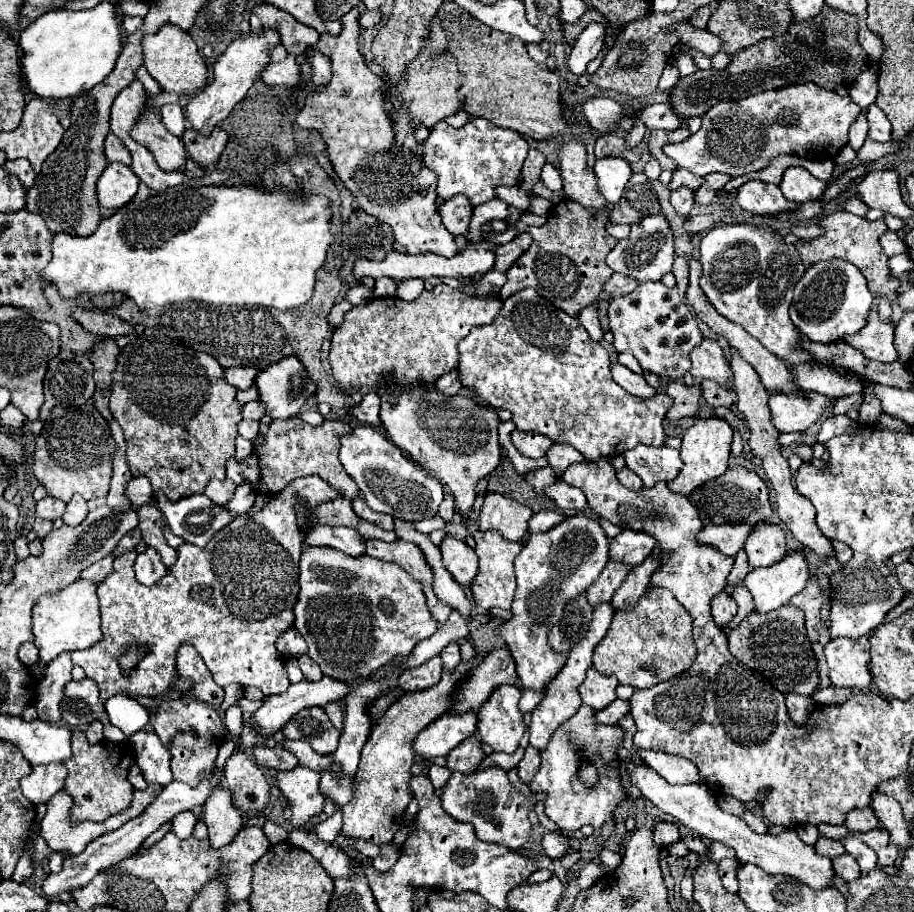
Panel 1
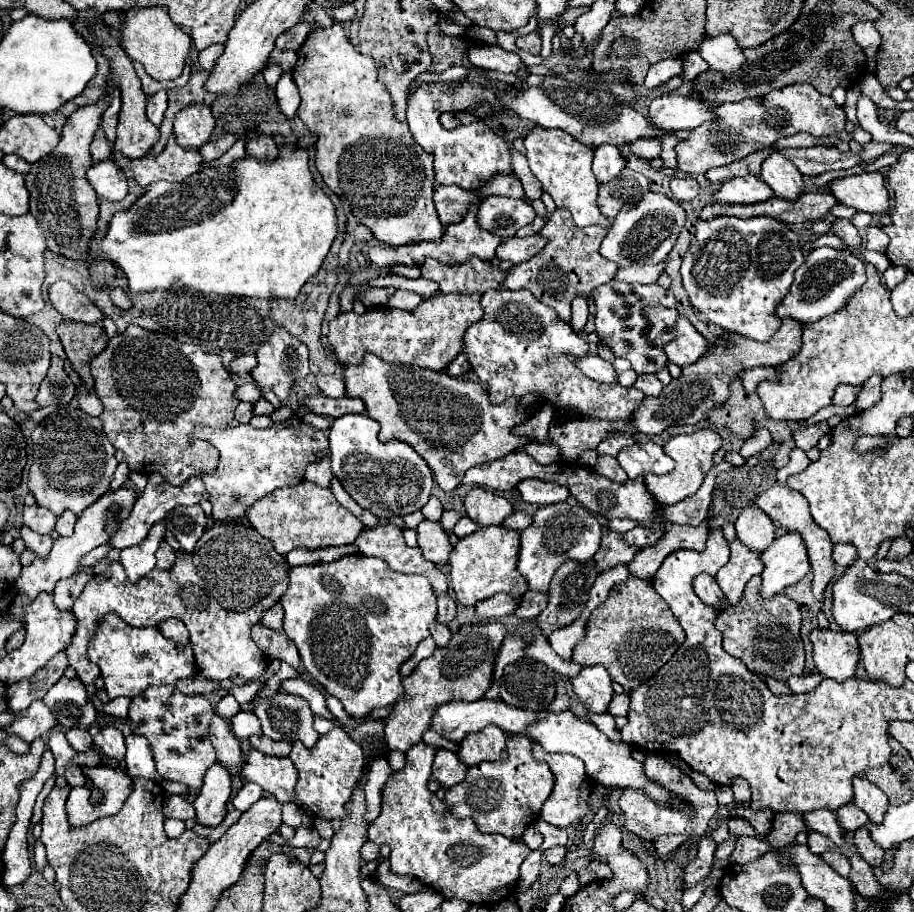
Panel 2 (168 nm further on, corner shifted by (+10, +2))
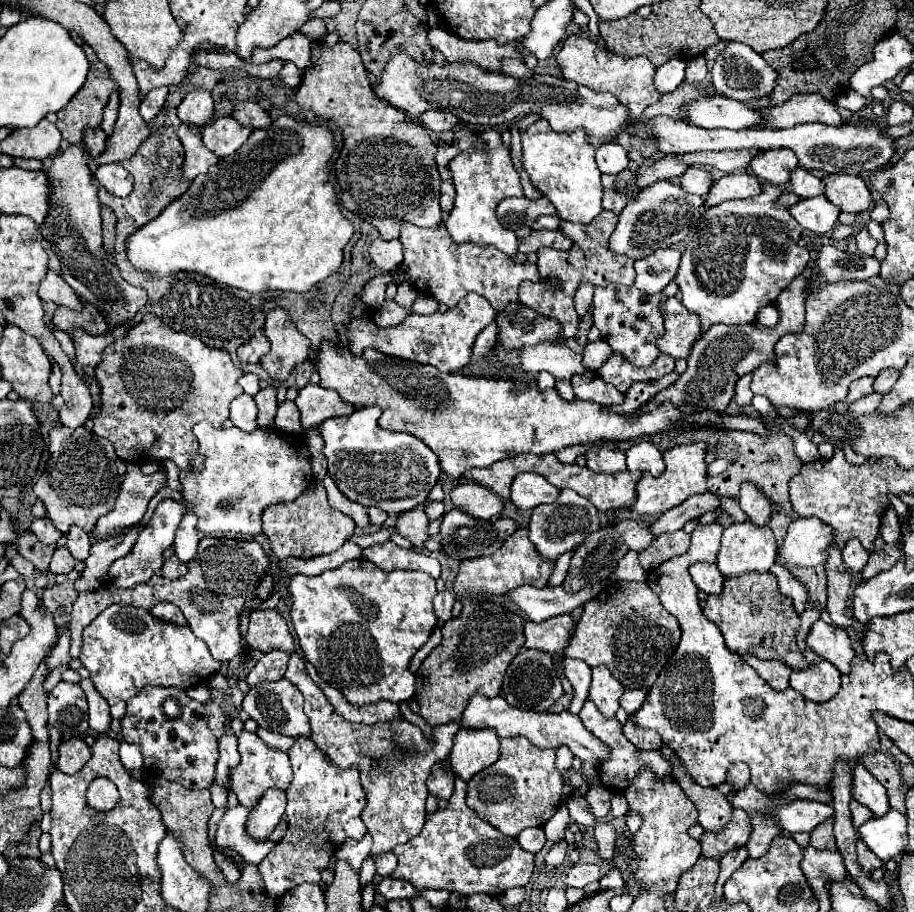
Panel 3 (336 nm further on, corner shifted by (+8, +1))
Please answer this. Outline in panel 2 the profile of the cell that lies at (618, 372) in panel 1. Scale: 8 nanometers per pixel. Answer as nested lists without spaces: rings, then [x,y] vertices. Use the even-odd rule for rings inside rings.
[[[584,355],[584,357],[568,357],[576,367],[584,371],[586,377],[598,381],[598,383],[616,383],[616,373],[612,363],[600,359],[598,355]]]

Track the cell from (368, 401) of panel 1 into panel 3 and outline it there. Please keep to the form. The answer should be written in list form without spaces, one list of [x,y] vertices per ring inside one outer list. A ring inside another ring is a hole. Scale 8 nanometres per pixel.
[[[306,384],[294,402],[302,414],[302,430],[322,424],[324,420],[334,416],[352,414],[356,410],[354,406],[342,402],[338,394],[322,388],[320,384]]]

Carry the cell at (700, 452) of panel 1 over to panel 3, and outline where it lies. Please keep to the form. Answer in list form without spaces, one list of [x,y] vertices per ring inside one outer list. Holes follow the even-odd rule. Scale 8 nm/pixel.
[[[694,442],[694,444],[680,444],[664,452],[664,462],[666,470],[662,476],[642,476],[642,480],[636,486],[638,502],[632,506],[634,512],[638,514],[662,514],[674,506],[680,506],[686,502],[690,496],[704,494],[708,492],[706,480],[708,480],[708,464],[704,460],[706,456],[706,442]]]

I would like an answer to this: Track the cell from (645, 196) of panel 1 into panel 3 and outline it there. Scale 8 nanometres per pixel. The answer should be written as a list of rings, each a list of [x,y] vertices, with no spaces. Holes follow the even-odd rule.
[[[626,168],[614,176],[604,174],[602,186],[604,186],[602,206],[604,206],[604,210],[610,210],[614,214],[620,214],[622,208],[626,206],[626,202],[636,198],[636,194],[640,192],[640,188],[636,186],[636,174],[630,168]]]

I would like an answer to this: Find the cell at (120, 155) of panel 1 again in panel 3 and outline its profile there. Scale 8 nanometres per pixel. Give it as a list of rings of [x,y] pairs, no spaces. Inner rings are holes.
[[[94,128],[94,130],[86,130],[86,138],[84,138],[84,146],[88,148],[88,154],[92,158],[100,156],[106,148],[106,134],[102,128]]]

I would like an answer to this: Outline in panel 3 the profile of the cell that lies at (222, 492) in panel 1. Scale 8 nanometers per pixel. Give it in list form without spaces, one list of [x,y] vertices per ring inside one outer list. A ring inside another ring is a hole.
[[[132,526],[126,534],[106,538],[102,542],[96,542],[90,548],[90,556],[86,558],[86,570],[82,572],[82,578],[74,582],[78,592],[88,592],[88,590],[98,590],[98,586],[106,580],[106,572],[110,564],[118,558],[124,558],[130,548],[136,544],[138,534],[142,532],[144,526]]]

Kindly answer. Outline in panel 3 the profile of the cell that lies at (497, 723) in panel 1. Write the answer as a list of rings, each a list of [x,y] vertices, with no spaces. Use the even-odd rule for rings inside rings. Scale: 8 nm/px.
[[[458,730],[450,750],[450,766],[462,780],[470,780],[498,758],[500,740],[494,730]]]

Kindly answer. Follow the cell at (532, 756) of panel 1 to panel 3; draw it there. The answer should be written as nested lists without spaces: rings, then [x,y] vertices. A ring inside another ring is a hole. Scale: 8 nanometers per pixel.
[[[522,736],[500,738],[498,762],[474,774],[474,778],[468,782],[466,804],[476,810],[482,820],[512,838],[516,838],[528,826],[544,826],[558,810],[562,798],[562,776],[556,770],[554,760],[554,750],[540,750]]]

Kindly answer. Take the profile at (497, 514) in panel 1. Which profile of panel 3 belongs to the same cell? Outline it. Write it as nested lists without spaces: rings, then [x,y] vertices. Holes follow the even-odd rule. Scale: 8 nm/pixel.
[[[472,482],[458,484],[452,490],[450,498],[458,510],[462,510],[478,520],[492,520],[492,518],[500,516],[504,510],[502,500],[494,492],[484,488],[482,484],[472,484]]]

